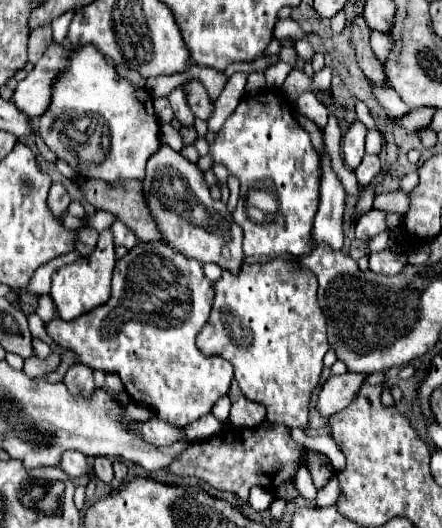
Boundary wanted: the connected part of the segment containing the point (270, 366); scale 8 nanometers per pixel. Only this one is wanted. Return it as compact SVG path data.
M272 259L272 261L264 261L264 263L244 263L240 275L232 275L230 271L222 271L222 277L214 283L216 297L214 297L214 305L212 305L208 325L204 325L202 331L196 337L196 347L202 355L220 355L220 357L228 359L234 365L234 375L236 375L236 381L240 385L244 397L250 399L250 401L262 403L266 407L266 413L268 413L266 419L270 419L274 423L284 423L288 427L298 427L298 429L306 429L306 425L308 425L312 391L320 383L320 373L322 373L322 367L324 367L324 355L330 349L330 343L326 339L326 317L324 317L322 307L318 303L316 289L318 289L318 281L316 281L314 273L304 269L304 267L298 267L292 259Z

